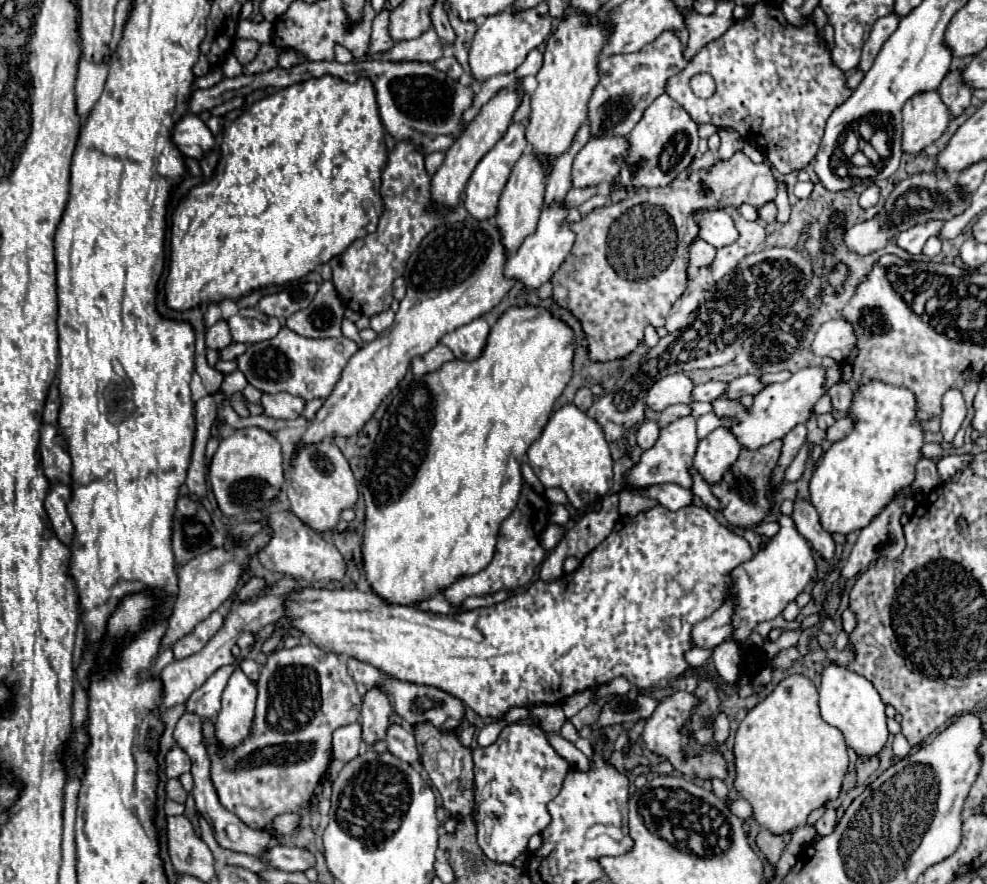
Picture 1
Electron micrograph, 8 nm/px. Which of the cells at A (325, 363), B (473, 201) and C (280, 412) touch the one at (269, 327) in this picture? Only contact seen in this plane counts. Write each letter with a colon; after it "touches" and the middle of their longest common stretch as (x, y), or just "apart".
A: touches (266, 340)
B: apart
C: apart

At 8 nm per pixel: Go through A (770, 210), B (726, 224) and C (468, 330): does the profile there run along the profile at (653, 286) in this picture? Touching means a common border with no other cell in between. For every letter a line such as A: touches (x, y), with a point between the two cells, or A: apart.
A: touches (765, 203)
B: touches (706, 210)
C: apart

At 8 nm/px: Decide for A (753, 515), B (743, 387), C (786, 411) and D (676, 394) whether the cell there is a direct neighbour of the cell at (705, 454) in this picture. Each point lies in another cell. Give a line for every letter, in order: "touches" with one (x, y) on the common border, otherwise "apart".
A: touches (729, 471)
B: apart
C: touches (734, 437)
D: apart

